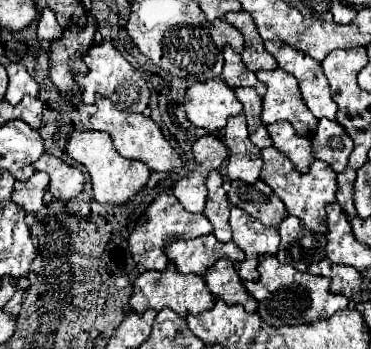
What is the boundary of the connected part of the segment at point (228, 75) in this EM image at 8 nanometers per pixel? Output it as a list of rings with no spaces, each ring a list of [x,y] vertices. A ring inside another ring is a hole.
[[[224,47],[224,71],[222,71],[222,79],[232,87],[232,89],[236,89],[236,87],[254,87],[256,91],[258,91],[258,95],[262,97],[264,93],[266,93],[266,87],[262,85],[262,81],[258,81],[256,79],[256,75],[250,71],[250,69],[246,69],[246,65],[242,63],[242,59],[240,59],[240,55],[236,55],[234,51],[232,51],[232,47]]]

